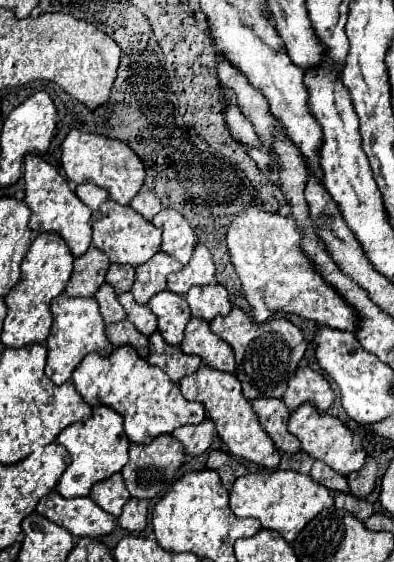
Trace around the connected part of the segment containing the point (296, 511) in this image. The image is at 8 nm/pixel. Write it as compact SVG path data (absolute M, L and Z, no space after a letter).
M258 471L258 473L250 473L244 477L238 477L232 485L232 513L236 517L256 517L260 519L264 529L274 529L278 531L288 543L292 543L296 539L296 535L302 531L302 527L316 517L316 513L320 513L322 509L330 507L332 501L332 493L312 481L310 475L302 475L298 471Z

